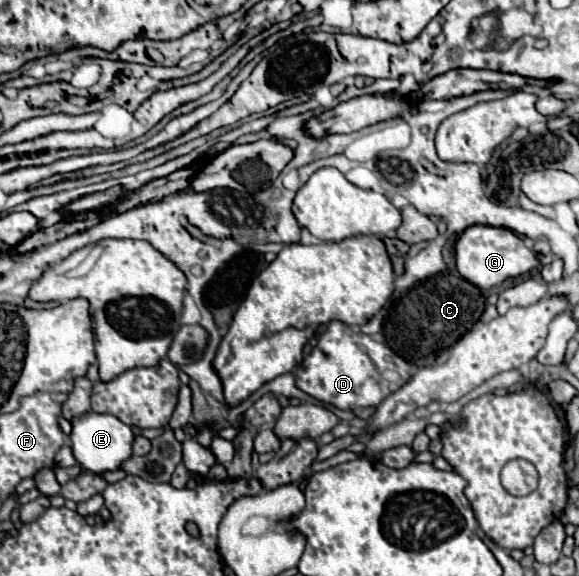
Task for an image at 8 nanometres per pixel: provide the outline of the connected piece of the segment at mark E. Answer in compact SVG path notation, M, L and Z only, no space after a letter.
M85 413L81 417L71 419L71 449L77 459L77 463L95 475L103 475L107 471L117 471L123 461L127 461L133 455L133 429L125 425L115 415L101 415L101 413Z

